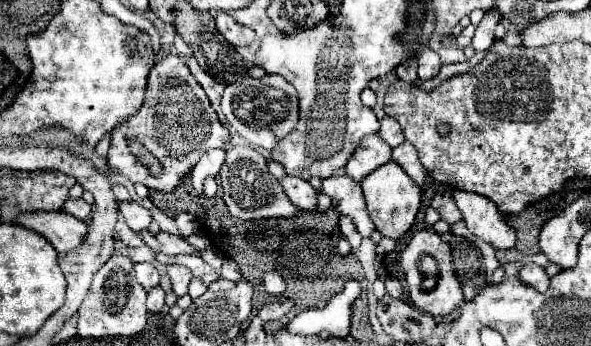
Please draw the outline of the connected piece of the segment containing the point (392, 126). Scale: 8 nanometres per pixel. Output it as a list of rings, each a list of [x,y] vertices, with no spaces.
[[[383,117],[381,119],[381,129],[379,129],[379,137],[389,145],[389,147],[397,147],[405,141],[403,137],[403,131],[401,131],[401,125],[391,119],[391,117]]]

